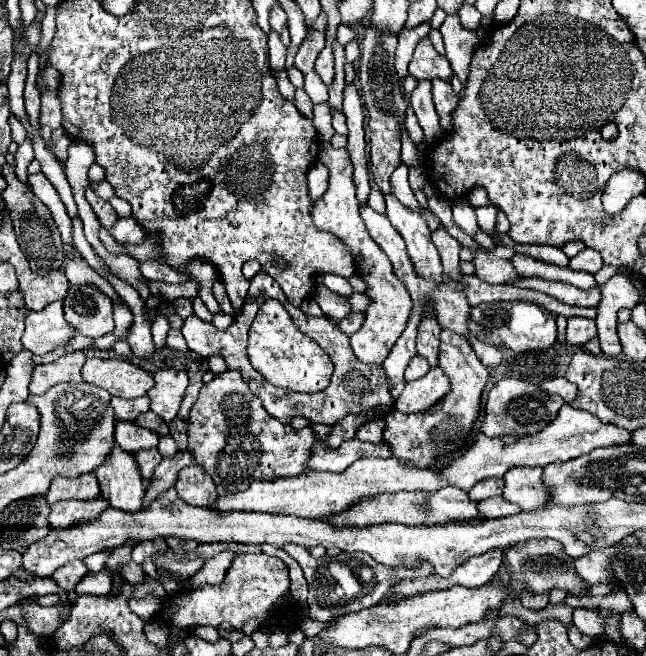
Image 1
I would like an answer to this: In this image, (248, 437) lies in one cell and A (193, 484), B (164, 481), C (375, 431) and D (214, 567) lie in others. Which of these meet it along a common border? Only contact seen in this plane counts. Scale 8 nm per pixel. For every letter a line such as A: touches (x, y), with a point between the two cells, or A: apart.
A: touches (208, 475)
B: touches (192, 453)
C: touches (359, 427)
D: apart

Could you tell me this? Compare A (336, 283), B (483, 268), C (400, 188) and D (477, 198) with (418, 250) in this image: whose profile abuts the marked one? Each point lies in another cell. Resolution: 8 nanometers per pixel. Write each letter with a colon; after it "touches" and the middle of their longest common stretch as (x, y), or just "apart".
A: apart
B: apart
C: touches (404, 205)
D: apart

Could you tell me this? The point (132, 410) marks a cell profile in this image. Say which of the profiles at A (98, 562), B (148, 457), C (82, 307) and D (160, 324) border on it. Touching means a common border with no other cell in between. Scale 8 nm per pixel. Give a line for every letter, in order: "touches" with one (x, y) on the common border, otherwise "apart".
A: apart
B: apart
C: apart
D: apart

